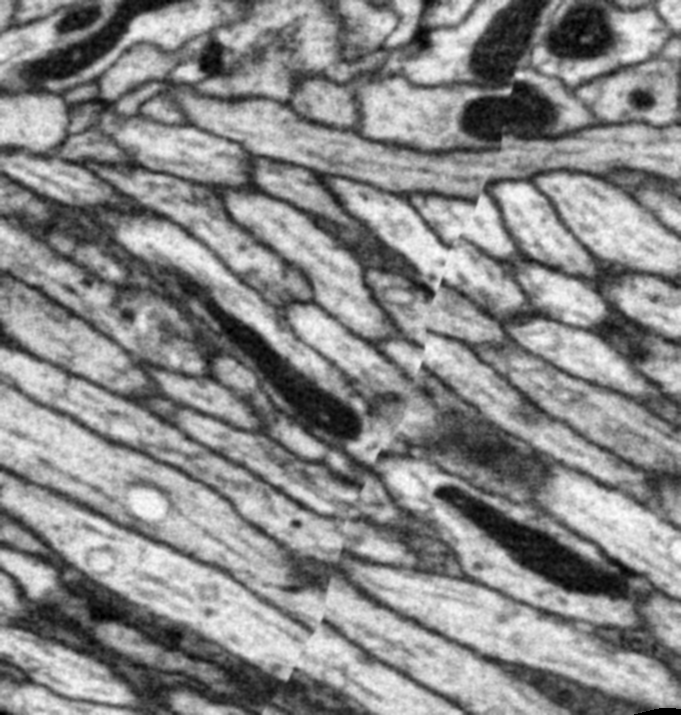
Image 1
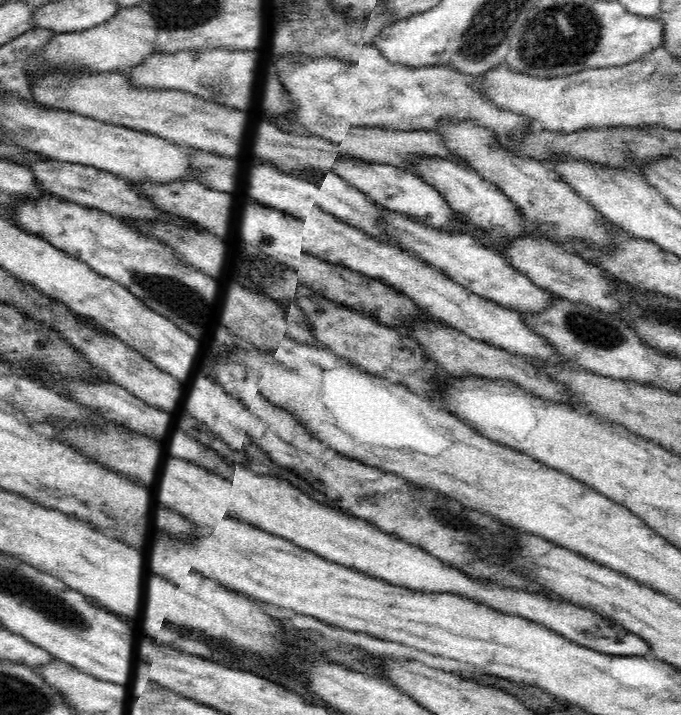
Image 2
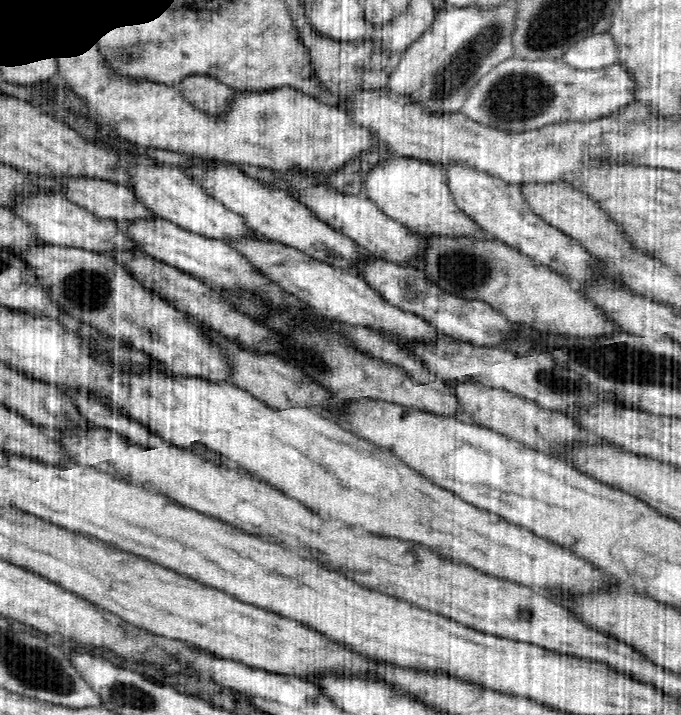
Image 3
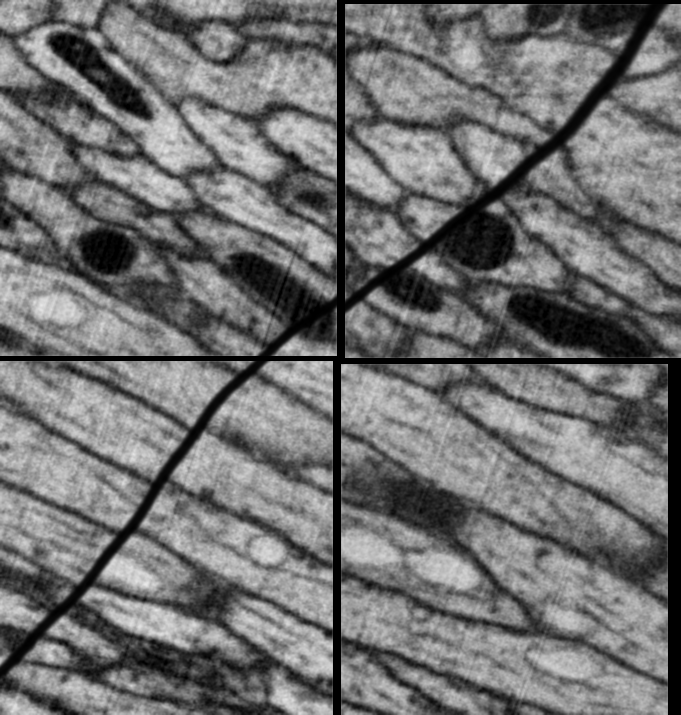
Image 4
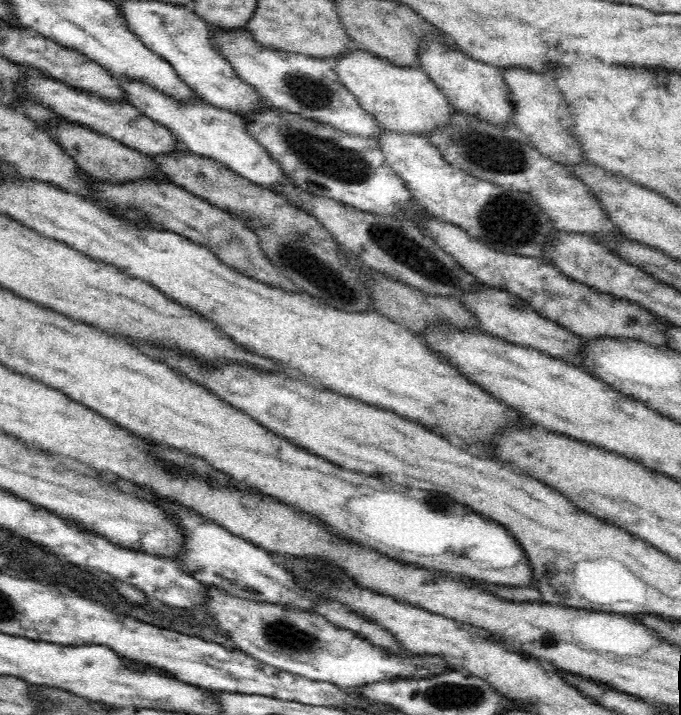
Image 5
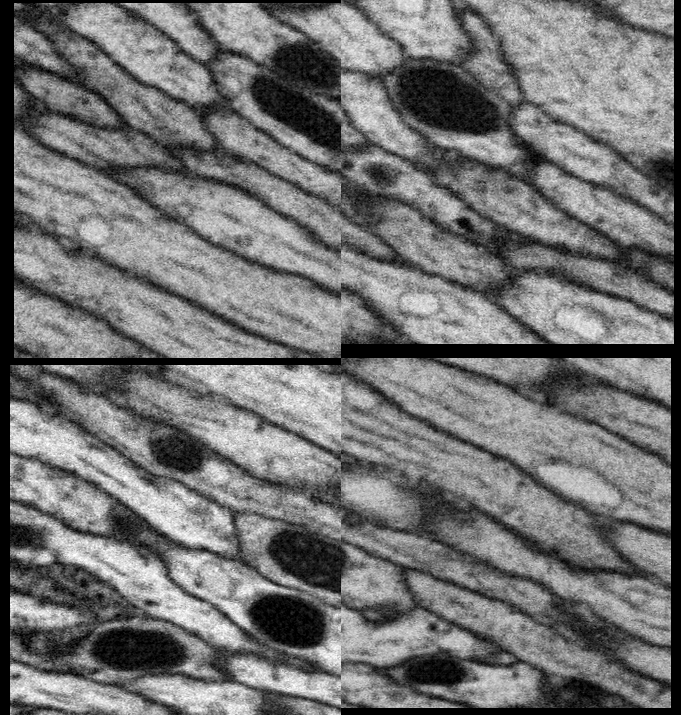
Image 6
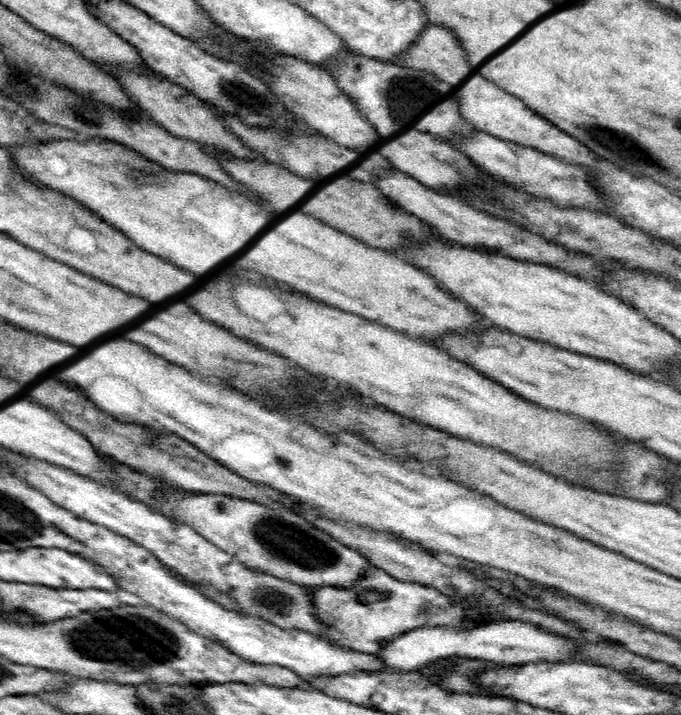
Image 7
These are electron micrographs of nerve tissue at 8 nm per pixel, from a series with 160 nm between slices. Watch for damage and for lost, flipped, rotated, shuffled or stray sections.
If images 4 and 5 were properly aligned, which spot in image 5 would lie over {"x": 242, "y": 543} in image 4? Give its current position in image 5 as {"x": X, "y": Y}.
{"x": 286, "y": 519}

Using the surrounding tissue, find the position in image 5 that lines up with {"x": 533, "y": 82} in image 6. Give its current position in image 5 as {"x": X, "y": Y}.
{"x": 547, "y": 116}

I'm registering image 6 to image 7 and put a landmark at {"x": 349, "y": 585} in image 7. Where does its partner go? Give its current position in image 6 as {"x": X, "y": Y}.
{"x": 342, "y": 589}

